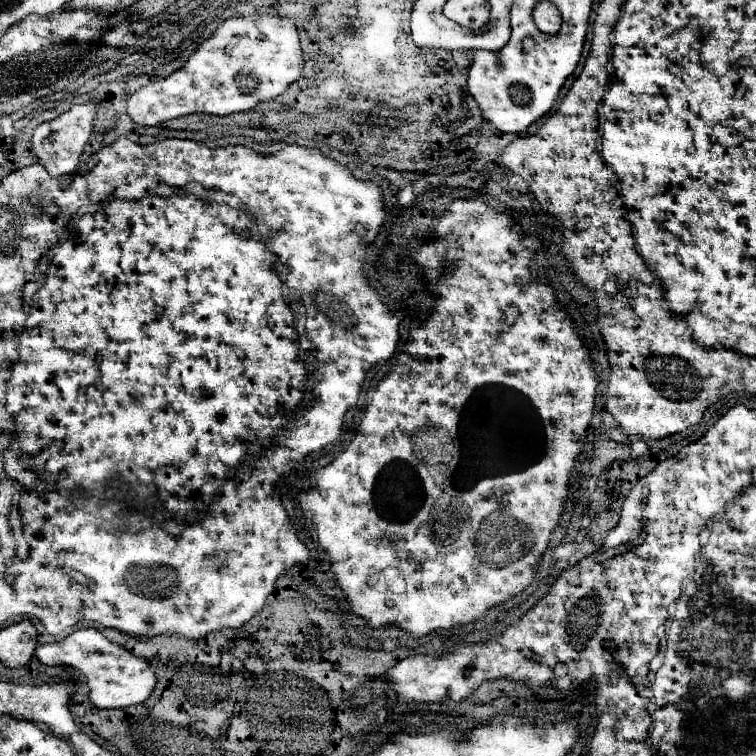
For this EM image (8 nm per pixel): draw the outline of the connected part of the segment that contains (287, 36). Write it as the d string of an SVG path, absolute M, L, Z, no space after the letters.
M264 12L246 18L230 18L222 22L216 34L210 40L206 40L178 72L170 74L168 78L156 80L154 84L144 86L144 102L134 104L132 118L138 126L158 126L166 120L196 112L212 114L212 116L248 112L256 104L280 96L292 82L296 82L302 76L302 66L304 66L304 56L300 50L298 30L288 18L282 18L276 12Z

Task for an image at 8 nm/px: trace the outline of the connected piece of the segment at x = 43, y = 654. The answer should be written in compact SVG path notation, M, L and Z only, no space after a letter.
M82 628L60 642L38 646L36 654L42 664L64 664L80 670L88 678L90 700L98 708L126 708L132 704L142 704L156 686L156 674L144 658L138 658L124 646L110 642L96 628Z

